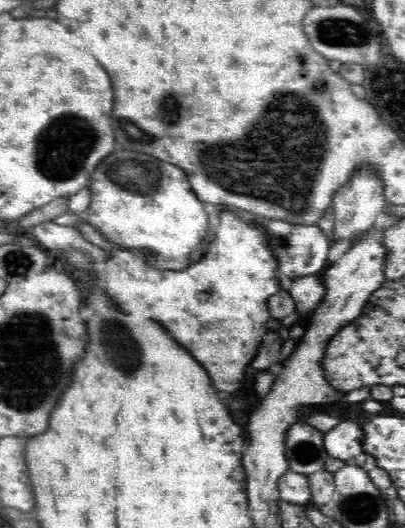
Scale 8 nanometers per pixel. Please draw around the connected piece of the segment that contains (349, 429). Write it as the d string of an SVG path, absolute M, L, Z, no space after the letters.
M341 421L325 432L323 444L327 454L342 461L363 453L363 429L353 421Z

